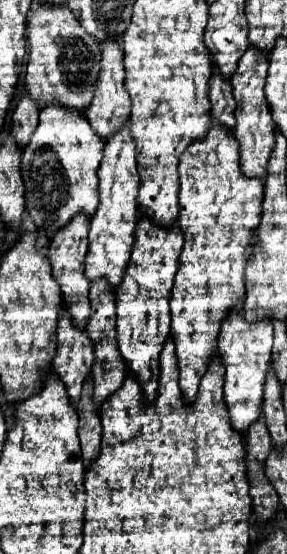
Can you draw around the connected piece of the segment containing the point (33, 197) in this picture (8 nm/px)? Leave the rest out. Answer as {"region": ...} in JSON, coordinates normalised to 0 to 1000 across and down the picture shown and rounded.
{"region":[[[202,188],[139,202],[139,224],[105,264],[77,278],[77,321],[91,332],[91,379],[132,415],[195,419],[265,386],[307,394],[341,375],[341,300],[362,256],[334,245],[293,206]]]}

